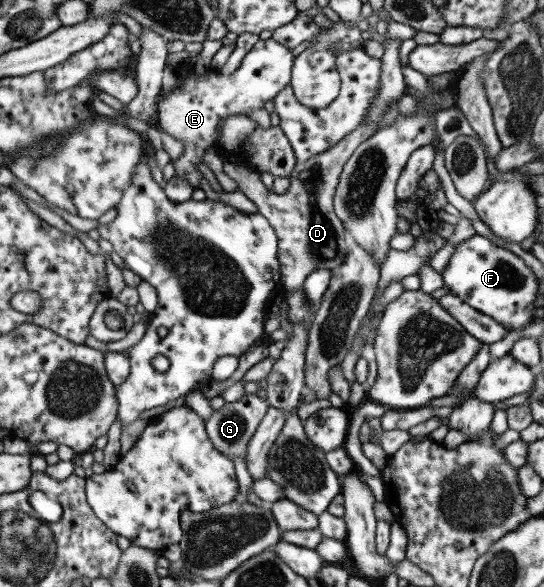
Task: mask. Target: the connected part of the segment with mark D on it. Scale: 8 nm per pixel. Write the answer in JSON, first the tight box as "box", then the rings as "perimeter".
{"box":[221,39,408,293],"perimeter":[[[387,39],[383,44],[383,55],[379,59],[379,87],[371,107],[368,107],[367,119],[326,151],[311,156],[304,162],[295,163],[289,175],[289,187],[284,194],[274,195],[272,191],[266,189],[259,180],[259,174],[248,170],[238,155],[221,155],[222,172],[236,182],[236,188],[253,202],[257,212],[269,222],[275,232],[283,293],[300,287],[306,275],[317,268],[334,270],[349,251],[346,230],[333,211],[333,194],[342,166],[345,165],[352,151],[377,130],[377,122],[389,109],[391,102],[405,93],[408,88],[402,81],[401,65],[398,61],[400,43],[400,40]]]}

